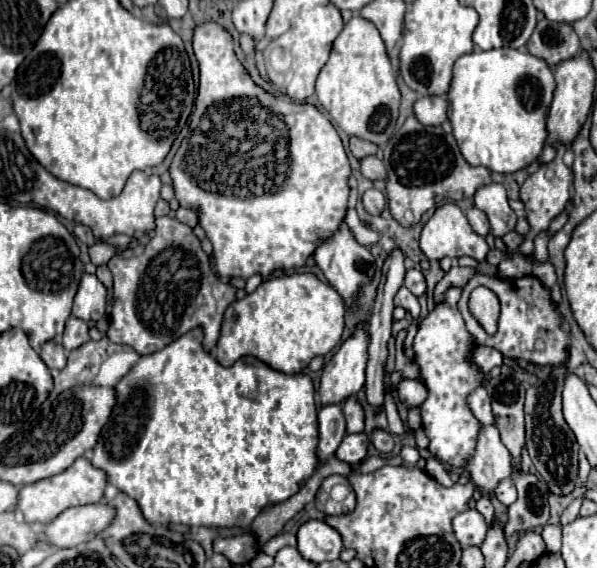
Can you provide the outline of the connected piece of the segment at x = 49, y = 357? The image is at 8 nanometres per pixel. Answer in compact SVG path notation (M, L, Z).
M47 341L43 345L43 351L41 351L41 359L45 361L45 365L49 369L63 369L65 363L67 363L67 353L65 353L65 347L61 343L55 343L55 341Z

